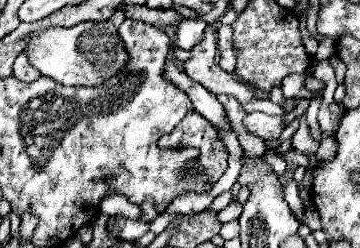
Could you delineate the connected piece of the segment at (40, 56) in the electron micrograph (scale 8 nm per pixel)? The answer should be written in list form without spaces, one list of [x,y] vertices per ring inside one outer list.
[[[80,22],[72,28],[46,28],[24,38],[24,54],[28,62],[42,74],[64,86],[100,86],[108,78],[126,66],[128,54],[116,32],[116,26],[108,22]]]

